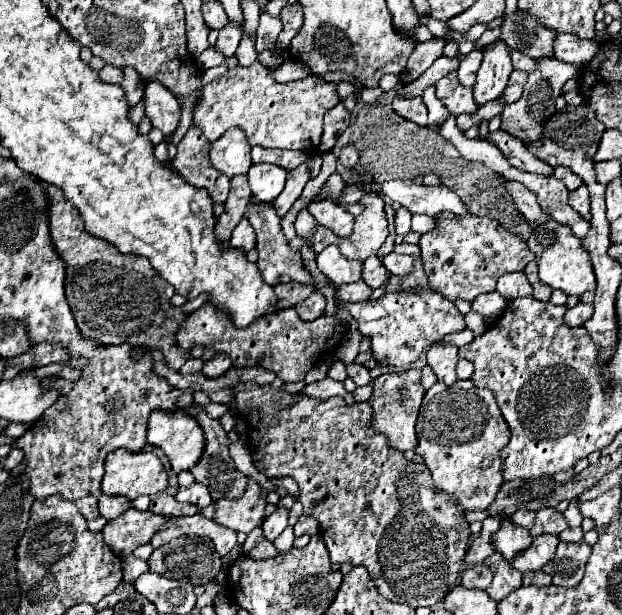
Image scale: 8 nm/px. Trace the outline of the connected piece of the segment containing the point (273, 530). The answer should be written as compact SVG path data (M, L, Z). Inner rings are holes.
M276 508L276 512L272 512L264 524L262 524L262 534L266 540L276 540L280 536L280 532L288 526L288 510L286 508Z

